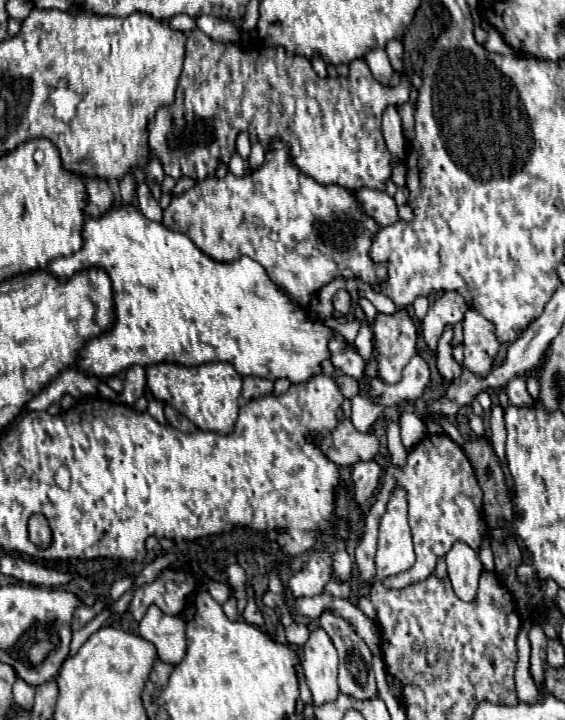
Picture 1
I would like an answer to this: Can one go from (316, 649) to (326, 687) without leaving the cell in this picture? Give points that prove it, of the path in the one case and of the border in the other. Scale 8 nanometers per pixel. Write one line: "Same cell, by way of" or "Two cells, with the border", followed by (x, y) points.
Same cell, by way of (328, 678)

